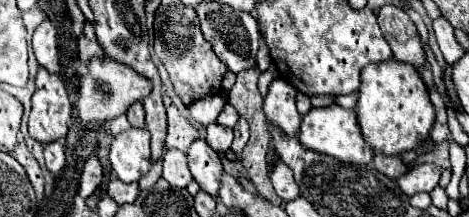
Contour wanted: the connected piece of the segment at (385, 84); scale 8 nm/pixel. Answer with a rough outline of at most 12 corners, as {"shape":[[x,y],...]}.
{"shape":[[398,59],[368,63],[356,119],[384,155],[436,123],[428,89]]}

